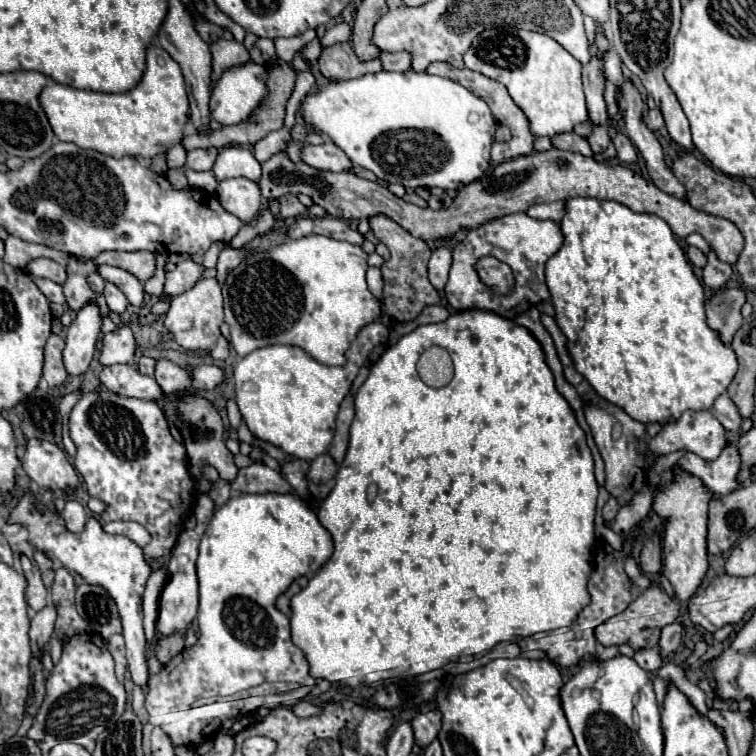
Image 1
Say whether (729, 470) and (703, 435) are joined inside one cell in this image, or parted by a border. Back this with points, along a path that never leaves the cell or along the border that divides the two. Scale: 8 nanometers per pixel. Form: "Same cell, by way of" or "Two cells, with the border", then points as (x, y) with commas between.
Two cells, with the border (686, 451), (697, 454), (703, 460), (713, 461), (721, 455), (722, 449), (726, 446)

